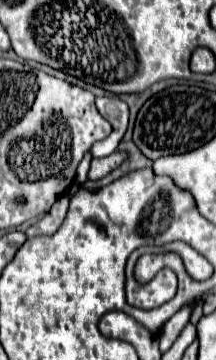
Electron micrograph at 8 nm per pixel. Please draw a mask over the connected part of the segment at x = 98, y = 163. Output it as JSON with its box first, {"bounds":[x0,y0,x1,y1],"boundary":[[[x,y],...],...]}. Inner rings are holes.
{"bounds":[89,151,129,179],"boundary":[[[115,151],[113,155],[109,157],[103,157],[103,159],[93,159],[91,161],[91,169],[89,169],[89,179],[101,179],[105,175],[109,175],[113,169],[117,169],[129,155],[125,151]]]}

